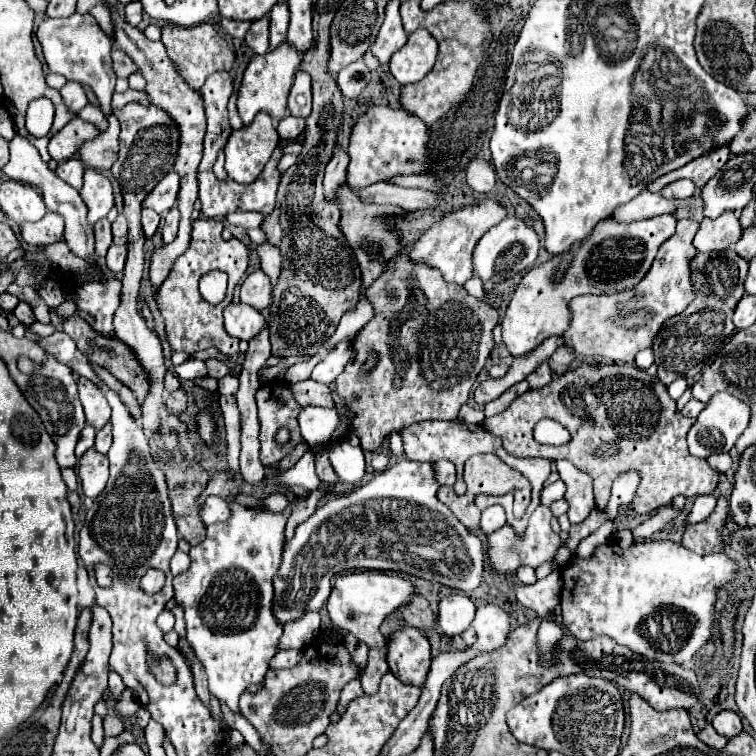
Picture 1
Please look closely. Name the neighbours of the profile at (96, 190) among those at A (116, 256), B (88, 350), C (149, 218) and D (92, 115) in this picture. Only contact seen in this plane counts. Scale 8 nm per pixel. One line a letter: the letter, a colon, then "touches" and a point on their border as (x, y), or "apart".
A: apart
B: apart
C: apart
D: apart

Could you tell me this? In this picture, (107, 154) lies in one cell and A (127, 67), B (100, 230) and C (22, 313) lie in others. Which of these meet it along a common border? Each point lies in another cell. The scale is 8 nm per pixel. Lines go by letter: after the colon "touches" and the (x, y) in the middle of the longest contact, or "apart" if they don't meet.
A: apart
B: apart
C: apart

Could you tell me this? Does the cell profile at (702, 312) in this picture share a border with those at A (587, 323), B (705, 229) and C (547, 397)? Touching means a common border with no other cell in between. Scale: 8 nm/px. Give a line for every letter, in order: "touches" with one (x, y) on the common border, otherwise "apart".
A: touches (687, 306)
B: touches (713, 253)
C: touches (661, 382)

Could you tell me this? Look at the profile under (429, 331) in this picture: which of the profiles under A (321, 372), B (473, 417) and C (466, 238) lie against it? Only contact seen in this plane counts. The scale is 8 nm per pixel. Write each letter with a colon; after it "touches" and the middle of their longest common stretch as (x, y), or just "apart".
A: touches (348, 362)
B: touches (459, 410)
C: touches (433, 269)

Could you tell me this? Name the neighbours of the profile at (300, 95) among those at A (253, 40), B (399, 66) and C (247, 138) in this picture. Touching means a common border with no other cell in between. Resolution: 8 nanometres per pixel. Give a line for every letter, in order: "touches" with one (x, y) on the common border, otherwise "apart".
A: apart
B: apart
C: apart

